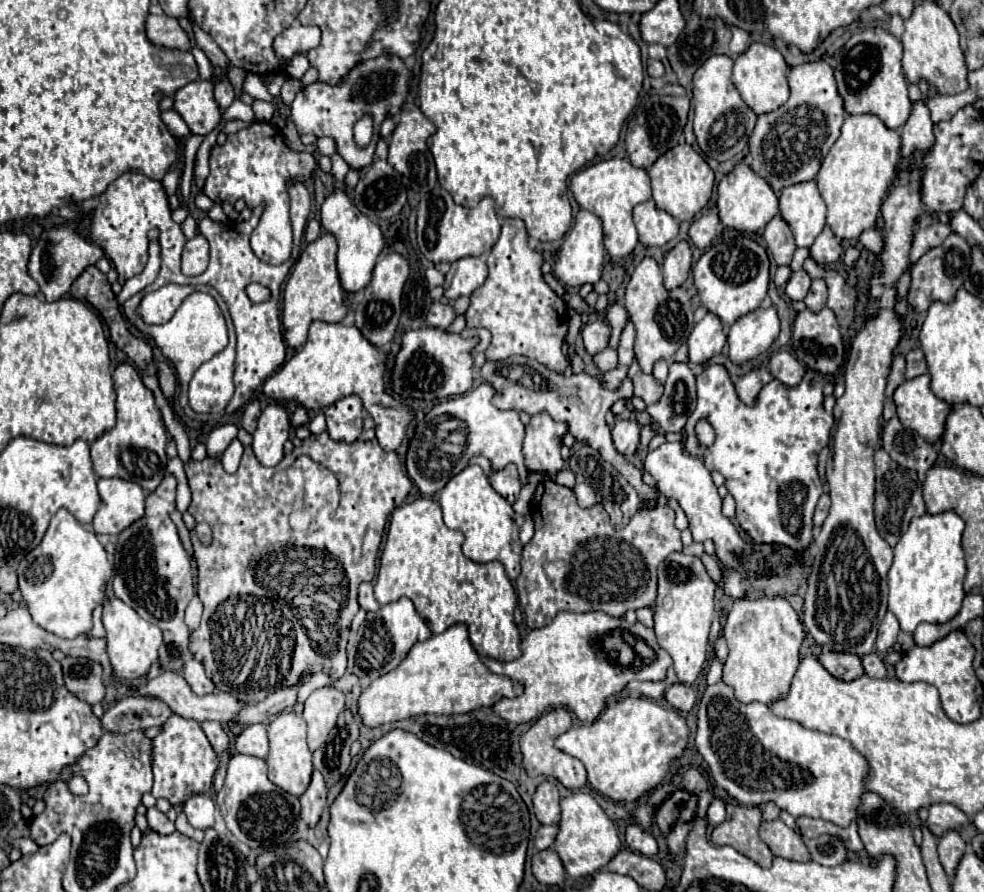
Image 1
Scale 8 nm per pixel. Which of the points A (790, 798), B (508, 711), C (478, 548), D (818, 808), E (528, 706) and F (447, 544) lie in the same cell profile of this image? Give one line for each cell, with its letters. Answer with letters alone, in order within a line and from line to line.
A D
B E
C
F

